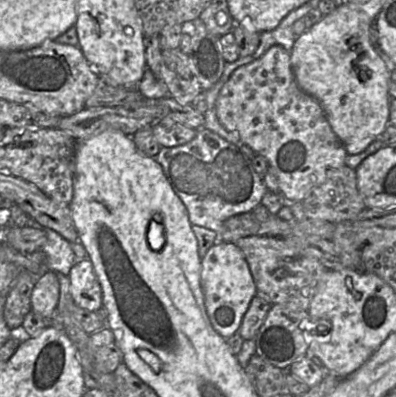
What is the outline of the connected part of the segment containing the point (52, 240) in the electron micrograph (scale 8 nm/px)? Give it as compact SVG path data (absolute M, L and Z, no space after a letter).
M28 217L26 227L42 229L46 234L46 242L41 249L45 259L44 269L68 276L70 269L77 261L71 244L60 234L40 225L31 217Z

